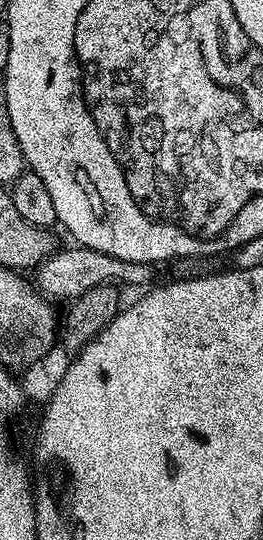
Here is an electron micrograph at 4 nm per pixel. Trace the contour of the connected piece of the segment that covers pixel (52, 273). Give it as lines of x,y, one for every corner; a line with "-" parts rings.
79,245
71,246
65,251
63,249
53,251
34,269
34,275
36,275
34,286
49,301
57,301
56,299
71,301
82,297
86,289
94,289
98,285
110,285
117,289
144,286
147,288
153,282
151,279
154,267
151,263
122,261
122,257
110,257
110,253
98,253
94,249

